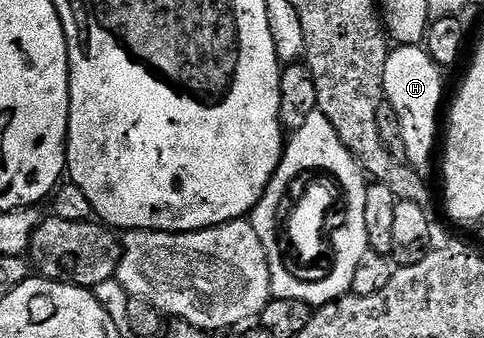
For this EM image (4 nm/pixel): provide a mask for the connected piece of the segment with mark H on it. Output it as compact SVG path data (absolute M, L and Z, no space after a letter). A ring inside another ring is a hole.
M402 45L396 48L393 48L389 52L388 58L386 59L386 75L384 76L384 96L386 98L387 104L390 104L394 107L394 111L398 115L398 119L402 123L402 143L404 144L404 157L406 158L408 164L414 165L417 167L424 167L424 164L432 157L432 152L437 152L438 149L438 137L436 141L436 120L440 117L440 100L444 97L444 81L440 78L440 73L442 73L441 66L437 65L433 61L432 56L427 51L427 48L421 47L420 45Z

